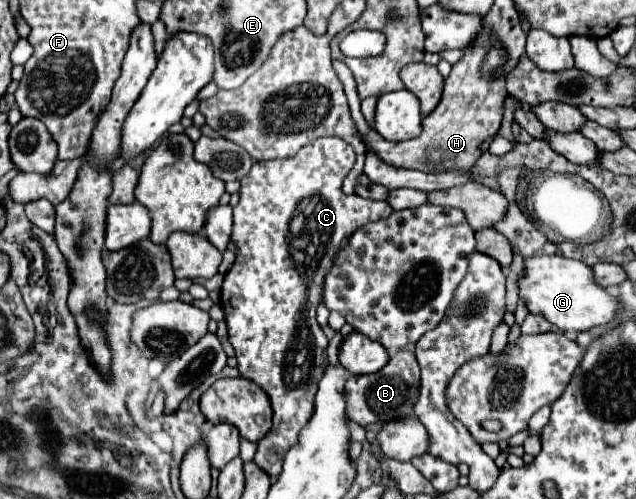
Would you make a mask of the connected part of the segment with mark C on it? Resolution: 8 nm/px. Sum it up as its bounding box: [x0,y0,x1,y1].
[221,137,391,479]

